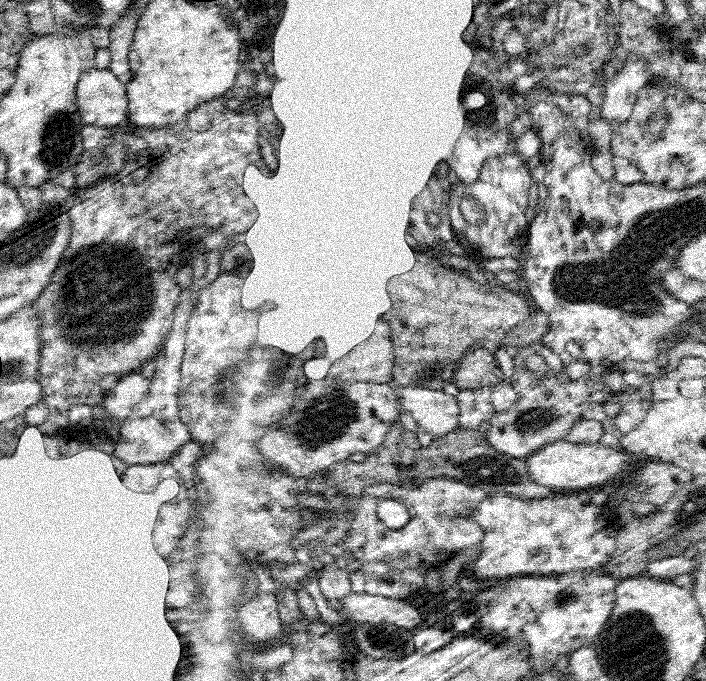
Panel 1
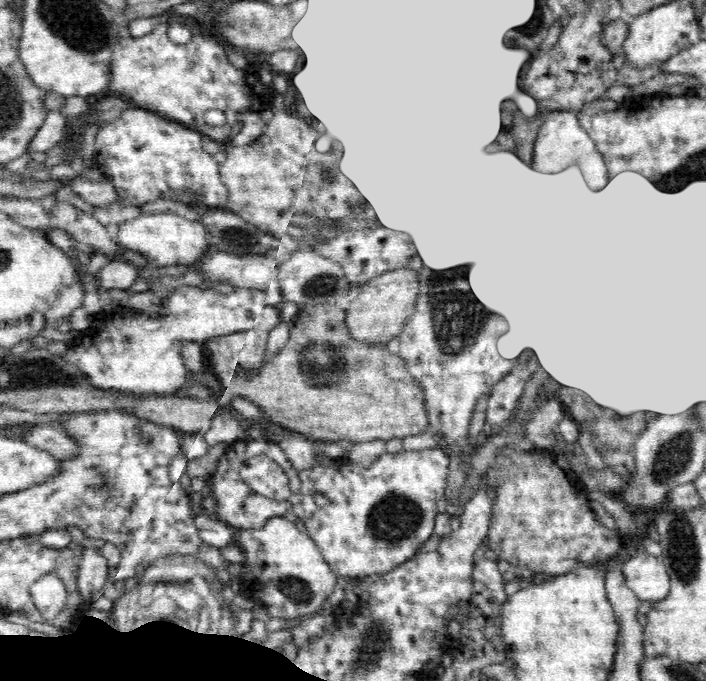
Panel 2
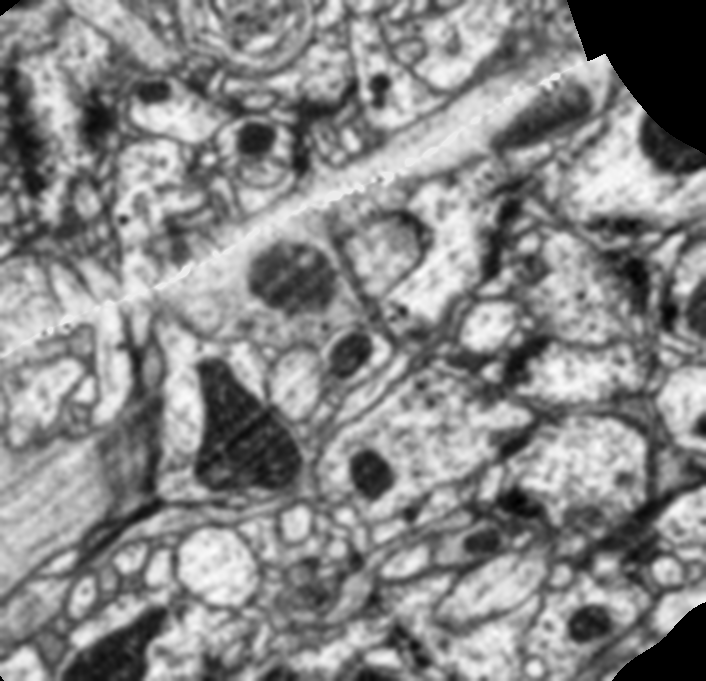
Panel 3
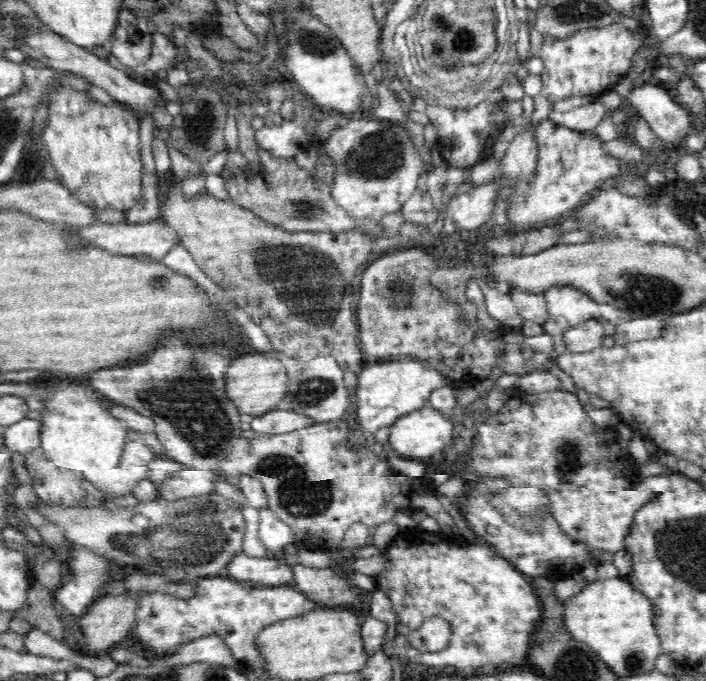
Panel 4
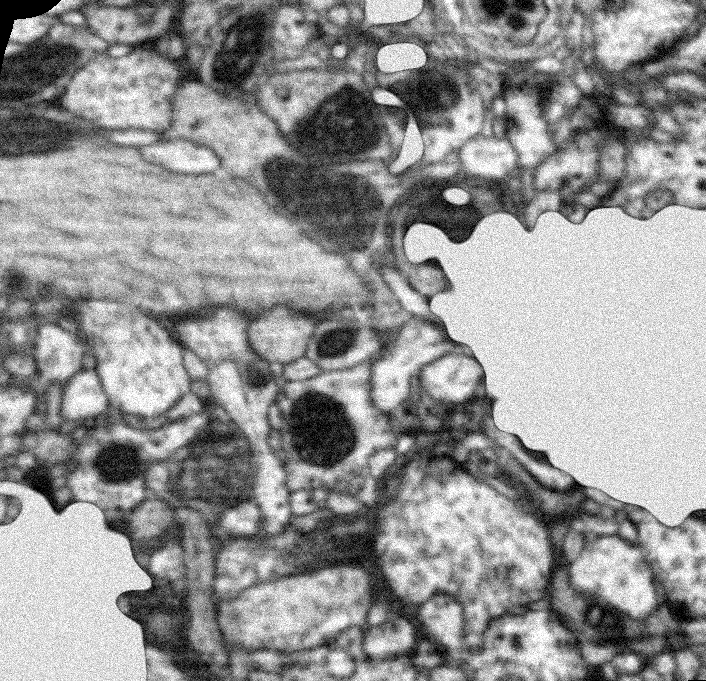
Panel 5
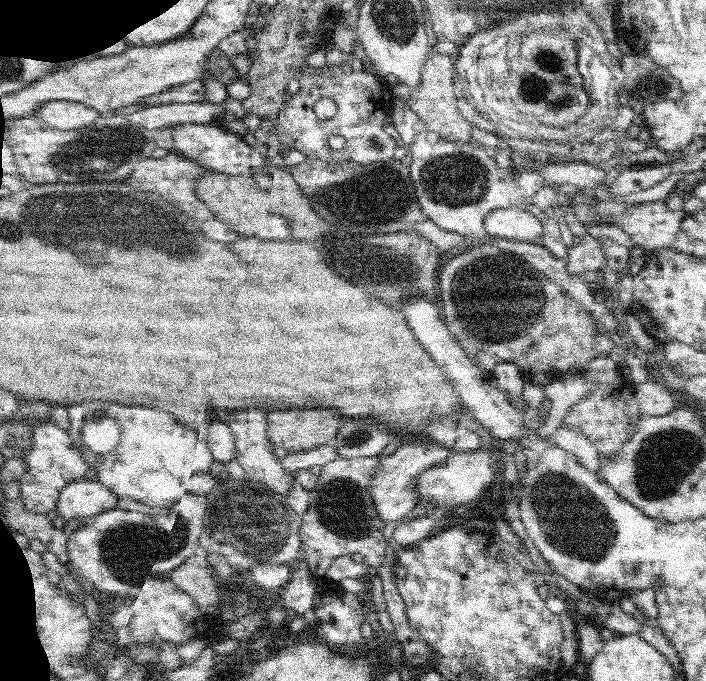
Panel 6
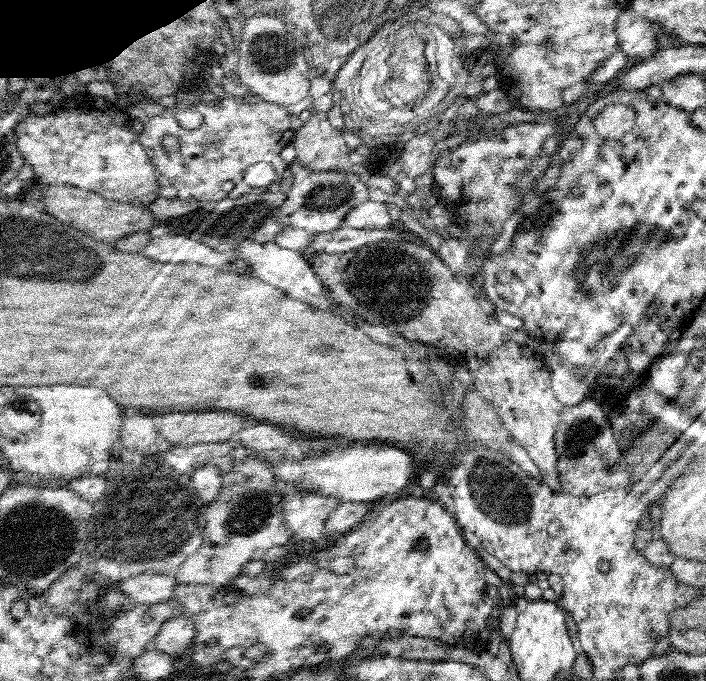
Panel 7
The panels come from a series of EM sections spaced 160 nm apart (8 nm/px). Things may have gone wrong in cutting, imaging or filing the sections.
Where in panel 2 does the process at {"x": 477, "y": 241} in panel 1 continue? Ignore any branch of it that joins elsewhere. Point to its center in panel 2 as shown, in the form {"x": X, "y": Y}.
{"x": 238, "y": 506}

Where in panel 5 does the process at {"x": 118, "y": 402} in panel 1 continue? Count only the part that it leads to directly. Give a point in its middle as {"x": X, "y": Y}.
{"x": 58, "y": 354}

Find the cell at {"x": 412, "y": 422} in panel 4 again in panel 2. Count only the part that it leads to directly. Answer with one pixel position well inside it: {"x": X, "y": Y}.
{"x": 166, "y": 239}

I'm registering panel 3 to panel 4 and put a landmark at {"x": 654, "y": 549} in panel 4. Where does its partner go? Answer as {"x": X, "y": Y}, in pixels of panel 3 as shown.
{"x": 692, "y": 332}

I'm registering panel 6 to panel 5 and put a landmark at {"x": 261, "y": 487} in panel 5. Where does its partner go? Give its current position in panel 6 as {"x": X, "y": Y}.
{"x": 296, "y": 549}

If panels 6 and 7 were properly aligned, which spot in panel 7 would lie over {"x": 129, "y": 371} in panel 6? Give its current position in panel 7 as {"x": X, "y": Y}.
{"x": 40, "y": 360}

